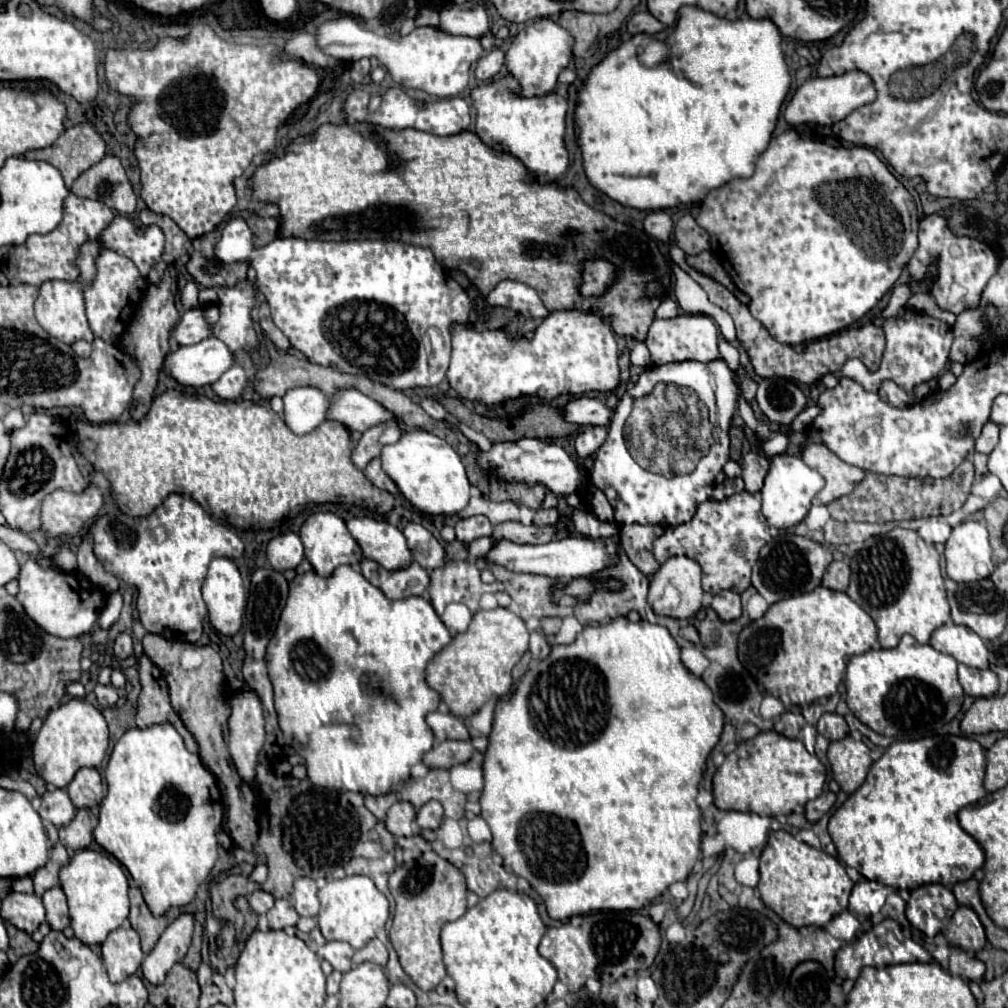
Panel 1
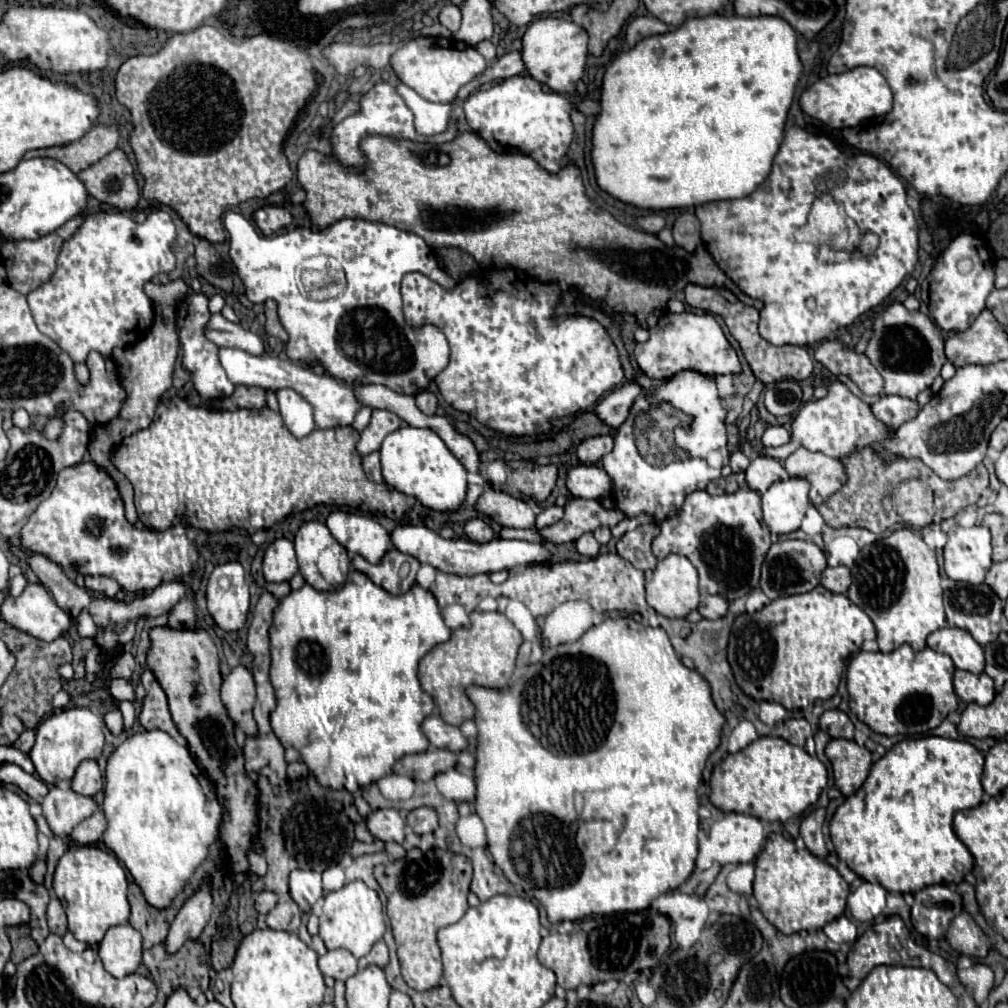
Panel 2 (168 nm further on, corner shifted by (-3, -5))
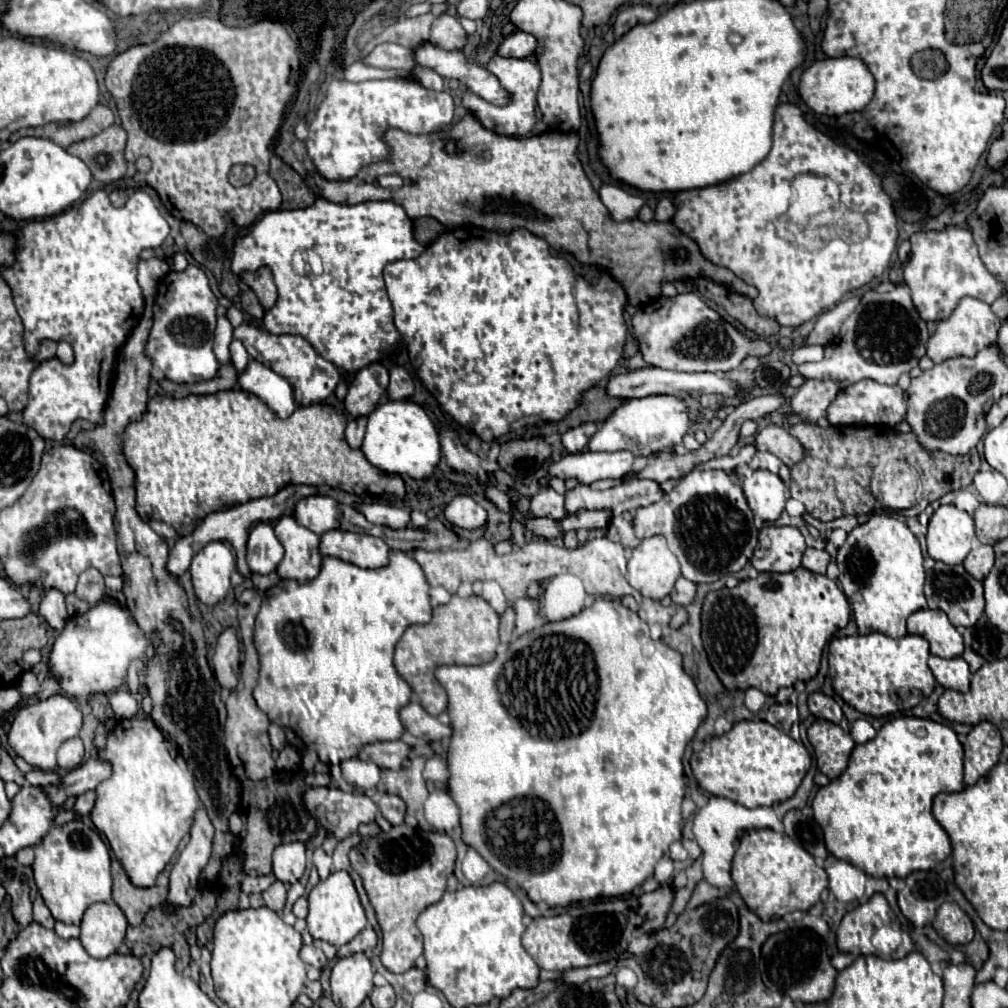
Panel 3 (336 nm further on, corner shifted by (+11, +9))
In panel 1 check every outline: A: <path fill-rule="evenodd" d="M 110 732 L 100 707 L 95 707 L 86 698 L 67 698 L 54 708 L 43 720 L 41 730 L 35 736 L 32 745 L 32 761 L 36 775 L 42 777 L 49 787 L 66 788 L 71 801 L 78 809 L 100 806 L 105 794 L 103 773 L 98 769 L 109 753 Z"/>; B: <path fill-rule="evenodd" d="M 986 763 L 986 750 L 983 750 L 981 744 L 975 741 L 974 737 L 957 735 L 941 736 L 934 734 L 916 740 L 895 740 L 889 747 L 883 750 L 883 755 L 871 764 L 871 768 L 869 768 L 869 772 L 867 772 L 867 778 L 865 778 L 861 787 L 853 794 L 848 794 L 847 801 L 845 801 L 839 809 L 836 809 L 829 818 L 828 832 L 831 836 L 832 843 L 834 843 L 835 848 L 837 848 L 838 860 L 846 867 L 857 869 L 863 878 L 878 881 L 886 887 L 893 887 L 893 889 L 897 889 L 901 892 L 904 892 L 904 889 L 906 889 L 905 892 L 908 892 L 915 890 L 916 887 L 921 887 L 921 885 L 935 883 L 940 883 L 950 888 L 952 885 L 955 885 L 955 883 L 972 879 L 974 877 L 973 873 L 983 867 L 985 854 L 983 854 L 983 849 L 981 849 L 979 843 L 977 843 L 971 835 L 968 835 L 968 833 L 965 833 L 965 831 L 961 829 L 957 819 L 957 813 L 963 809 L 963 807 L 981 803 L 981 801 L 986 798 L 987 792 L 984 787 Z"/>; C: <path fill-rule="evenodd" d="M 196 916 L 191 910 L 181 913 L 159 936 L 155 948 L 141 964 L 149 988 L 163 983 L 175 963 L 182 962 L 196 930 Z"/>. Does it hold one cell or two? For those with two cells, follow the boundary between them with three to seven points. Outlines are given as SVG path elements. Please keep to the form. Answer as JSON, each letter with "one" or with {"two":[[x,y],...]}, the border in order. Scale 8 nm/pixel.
{"A":{"two":[[97,768],[81,766],[74,773],[66,787]]},"B":"one","C":"one"}

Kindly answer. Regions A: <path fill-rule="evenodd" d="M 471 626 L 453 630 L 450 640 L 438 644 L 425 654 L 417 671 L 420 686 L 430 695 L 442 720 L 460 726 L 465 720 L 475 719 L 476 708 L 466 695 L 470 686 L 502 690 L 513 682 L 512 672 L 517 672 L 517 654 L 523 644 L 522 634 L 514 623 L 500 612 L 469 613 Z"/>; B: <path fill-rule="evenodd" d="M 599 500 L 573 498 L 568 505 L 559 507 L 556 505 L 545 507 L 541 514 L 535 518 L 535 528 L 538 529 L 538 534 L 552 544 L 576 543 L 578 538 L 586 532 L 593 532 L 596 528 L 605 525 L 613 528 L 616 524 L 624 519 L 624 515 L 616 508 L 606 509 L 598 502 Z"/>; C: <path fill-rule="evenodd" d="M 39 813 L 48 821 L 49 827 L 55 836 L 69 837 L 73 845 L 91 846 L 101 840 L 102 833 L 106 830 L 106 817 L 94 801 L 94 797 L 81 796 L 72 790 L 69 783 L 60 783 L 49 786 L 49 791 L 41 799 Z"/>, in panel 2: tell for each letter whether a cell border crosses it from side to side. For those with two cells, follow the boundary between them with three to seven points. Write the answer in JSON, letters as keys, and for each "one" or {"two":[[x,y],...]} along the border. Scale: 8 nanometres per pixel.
{"A":"one","B":{"two":[[565,508],[562,516],[556,523],[538,529]]},"C":{"two":[[99,808],[86,817],[69,836]]}}

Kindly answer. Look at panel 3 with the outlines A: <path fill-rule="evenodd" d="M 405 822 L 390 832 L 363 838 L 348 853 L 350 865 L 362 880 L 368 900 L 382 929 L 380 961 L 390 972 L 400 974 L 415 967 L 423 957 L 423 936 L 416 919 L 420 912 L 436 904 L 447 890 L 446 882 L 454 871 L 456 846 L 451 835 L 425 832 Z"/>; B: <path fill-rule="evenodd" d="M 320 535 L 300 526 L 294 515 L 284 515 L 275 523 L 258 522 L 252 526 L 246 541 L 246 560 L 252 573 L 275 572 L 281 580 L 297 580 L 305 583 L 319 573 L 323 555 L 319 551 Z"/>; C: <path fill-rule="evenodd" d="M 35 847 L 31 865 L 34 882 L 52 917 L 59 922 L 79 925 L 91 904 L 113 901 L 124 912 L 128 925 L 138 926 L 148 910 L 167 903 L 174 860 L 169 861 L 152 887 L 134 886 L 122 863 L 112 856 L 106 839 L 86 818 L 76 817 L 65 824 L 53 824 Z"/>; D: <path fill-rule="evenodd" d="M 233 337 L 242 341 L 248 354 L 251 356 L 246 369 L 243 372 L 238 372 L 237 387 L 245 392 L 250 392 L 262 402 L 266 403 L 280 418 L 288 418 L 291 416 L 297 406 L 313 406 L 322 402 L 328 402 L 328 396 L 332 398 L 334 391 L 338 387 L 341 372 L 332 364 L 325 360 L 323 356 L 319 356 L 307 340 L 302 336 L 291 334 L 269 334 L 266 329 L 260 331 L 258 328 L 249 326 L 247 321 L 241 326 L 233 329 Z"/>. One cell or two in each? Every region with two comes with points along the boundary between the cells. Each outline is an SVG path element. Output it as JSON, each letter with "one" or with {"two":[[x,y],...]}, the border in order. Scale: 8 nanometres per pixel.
{"A":"one","B":{"two":[[272,524],[274,535],[284,550],[283,556],[275,570]]},"C":{"two":[[112,856],[110,859],[112,900]]},"D":{"two":[[251,359],[257,359],[279,373],[291,385],[293,401],[297,405]]}}

